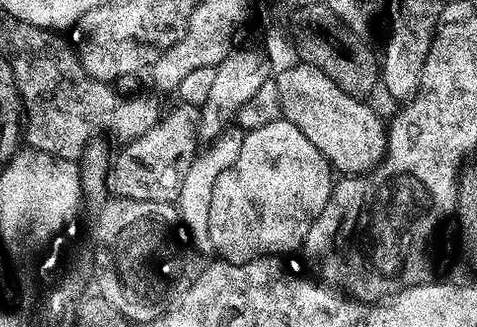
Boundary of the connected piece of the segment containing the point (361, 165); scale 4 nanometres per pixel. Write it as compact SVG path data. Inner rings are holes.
M303 61L284 71L276 79L276 95L280 98L279 114L290 125L302 129L302 134L314 144L314 149L328 158L341 176L364 177L375 172L384 162L388 150L386 123L362 101L341 93L314 65ZM341 171L341 172L340 172Z

